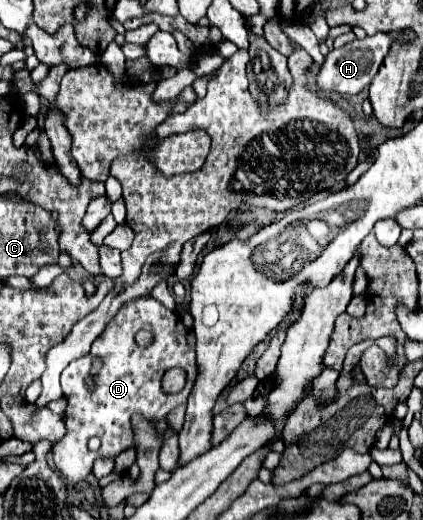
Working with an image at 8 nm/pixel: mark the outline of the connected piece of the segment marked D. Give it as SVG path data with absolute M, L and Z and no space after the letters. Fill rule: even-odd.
M139 297L139 299L133 299L131 303L125 303L121 307L121 311L111 319L111 323L107 323L103 335L99 335L99 339L95 339L89 355L85 355L83 359L75 359L67 367L67 371L63 371L63 393L65 393L65 399L67 399L67 411L65 411L67 433L61 441L57 441L53 445L53 459L55 459L55 465L61 471L61 475L69 483L79 483L79 481L87 479L87 475L93 469L93 461L97 457L117 457L121 451L133 447L133 431L131 431L131 415L133 413L143 413L149 421L153 421L153 425L157 427L159 437L161 437L161 433L167 429L165 415L171 411L171 407L187 403L187 395L189 395L189 391L195 383L195 377L197 377L197 361L195 361L195 335L193 335L193 331L187 329L181 323L181 319L175 317L173 311L165 309L153 297ZM141 329L147 329L155 335L155 341L147 349L139 347L137 341L135 341L135 335ZM95 359L101 359L101 369L97 373L97 389L89 391L87 385L85 385L85 377L89 373L87 365L93 365ZM171 367L183 367L187 371L187 383L179 393L167 395L161 389L161 377ZM91 437L101 439L101 447L97 451L91 451L87 447L87 441Z

